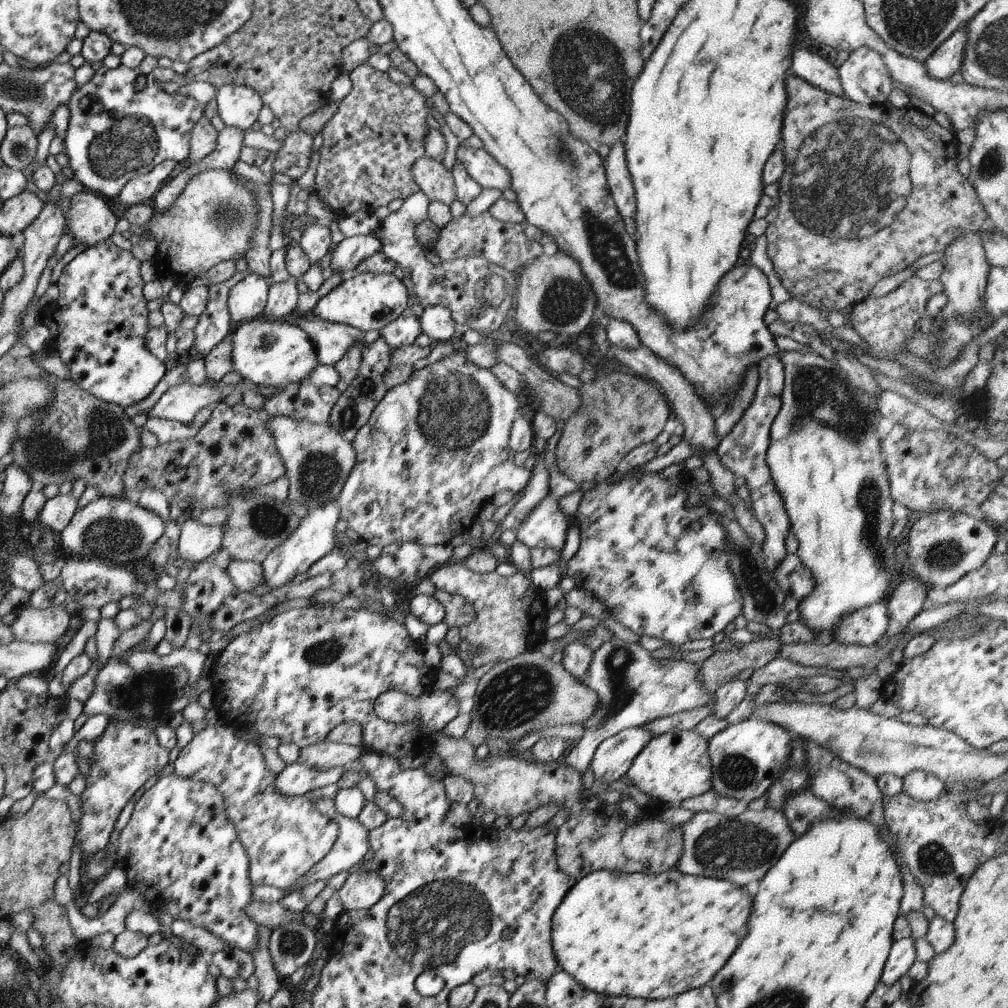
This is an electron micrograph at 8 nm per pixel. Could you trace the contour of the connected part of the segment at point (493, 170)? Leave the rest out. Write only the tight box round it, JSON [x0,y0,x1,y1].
[455,146,510,190]

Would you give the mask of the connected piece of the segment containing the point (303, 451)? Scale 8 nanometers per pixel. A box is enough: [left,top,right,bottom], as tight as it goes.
[265,415,355,510]

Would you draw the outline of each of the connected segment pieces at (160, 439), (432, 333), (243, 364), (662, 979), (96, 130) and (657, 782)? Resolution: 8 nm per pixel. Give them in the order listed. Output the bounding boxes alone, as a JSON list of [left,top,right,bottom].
[[143,406,212,445],[418,306,454,342],[231,320,319,390],[551,868,751,1000],[63,64,204,199],[626,728,711,808]]

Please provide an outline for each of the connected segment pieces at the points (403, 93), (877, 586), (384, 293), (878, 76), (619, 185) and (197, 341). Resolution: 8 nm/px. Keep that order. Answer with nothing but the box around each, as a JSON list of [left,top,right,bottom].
[[314,62,429,216],[765,350,899,637],[312,273,408,332],[836,47,892,105],[601,140,635,218],[191,284,230,359]]

